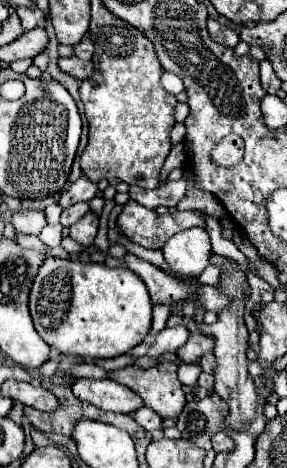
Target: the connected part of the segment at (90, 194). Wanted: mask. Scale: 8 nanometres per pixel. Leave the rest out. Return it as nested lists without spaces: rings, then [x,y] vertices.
[[[80,176],[76,182],[72,182],[64,190],[64,194],[60,198],[60,206],[66,210],[68,206],[72,206],[80,200],[92,200],[96,196],[96,190],[98,190],[98,186],[94,182],[90,182],[86,176]]]

